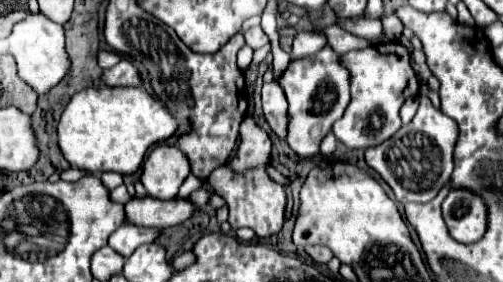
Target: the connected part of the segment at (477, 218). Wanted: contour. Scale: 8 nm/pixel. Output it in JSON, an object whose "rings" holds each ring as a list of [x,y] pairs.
{"rings":[[[453,188],[443,202],[443,218],[449,234],[463,244],[473,244],[487,232],[485,200],[471,190]]]}

